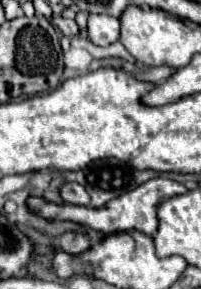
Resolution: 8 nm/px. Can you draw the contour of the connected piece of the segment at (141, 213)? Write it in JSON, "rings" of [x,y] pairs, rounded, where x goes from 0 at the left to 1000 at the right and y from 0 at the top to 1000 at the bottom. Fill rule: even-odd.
{"rings":[[[761,616],[761,623],[731,623],[721,637],[682,644],[672,657],[652,664],[622,664],[612,678],[552,692],[542,706],[522,706],[512,720],[493,727],[463,727],[463,720],[433,720],[433,713],[363,713],[363,706],[313,706],[313,713],[284,713],[284,706],[244,706],[244,699],[214,699],[194,685],[154,685],[144,692],[144,713],[214,754],[294,754],[294,761],[363,761],[363,768],[393,768],[393,775],[423,775],[463,796],[493,796],[512,810],[562,810],[562,803],[632,803],[632,796],[692,796],[692,803],[721,803],[731,817],[761,817],[781,803],[781,713],[801,706],[811,692],[811,664],[891,664],[910,671],[920,664],[920,644],[891,637],[891,630],[861,630],[861,623],[831,623],[831,616]]]}

